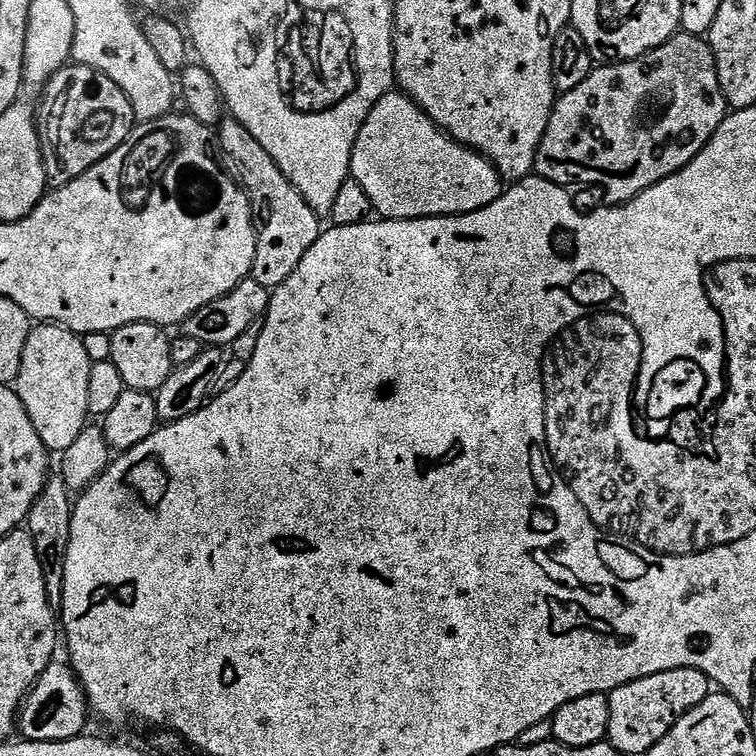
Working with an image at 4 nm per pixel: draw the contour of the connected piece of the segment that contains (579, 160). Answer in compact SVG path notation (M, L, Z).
M677 34L644 56L593 67L582 86L563 93L552 107L534 172L561 186L597 184L613 205L623 204L683 170L710 142L729 112L707 39Z

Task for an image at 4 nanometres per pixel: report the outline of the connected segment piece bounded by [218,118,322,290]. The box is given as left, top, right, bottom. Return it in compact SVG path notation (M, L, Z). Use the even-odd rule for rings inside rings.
M225 118L220 121L218 148L226 160L226 155L228 155L227 163L231 165L234 172L234 167L236 167L235 175L242 181L242 187L248 194L248 201L252 203L252 215L256 222L256 253L254 254L251 279L262 282L262 286L266 286L269 290L275 290L279 284L286 282L286 278L290 278L290 274L294 274L298 262L302 262L302 258L306 258L306 250L310 250L310 246L314 246L314 242L318 242L322 231L321 217L317 216L313 208L308 205L304 195L288 181L286 174L282 174L282 170L278 170L278 162L274 162L274 158L270 158L270 154L266 154L266 150L262 150L258 138L254 138L254 134L250 134L250 130L243 128L236 119Z

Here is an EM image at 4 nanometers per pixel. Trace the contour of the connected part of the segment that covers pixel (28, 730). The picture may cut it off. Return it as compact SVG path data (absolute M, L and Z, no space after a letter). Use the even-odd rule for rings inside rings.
M53 662L36 680L31 692L24 698L18 717L18 732L25 740L34 742L62 742L72 740L85 731L84 723L90 717L88 696L84 692L71 663Z

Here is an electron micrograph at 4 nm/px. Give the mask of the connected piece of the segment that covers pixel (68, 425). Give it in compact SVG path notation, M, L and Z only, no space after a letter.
M47 322L33 327L26 350L22 350L22 370L14 387L49 453L64 453L90 423L86 397L92 366L90 354L86 354L84 341L77 333Z

